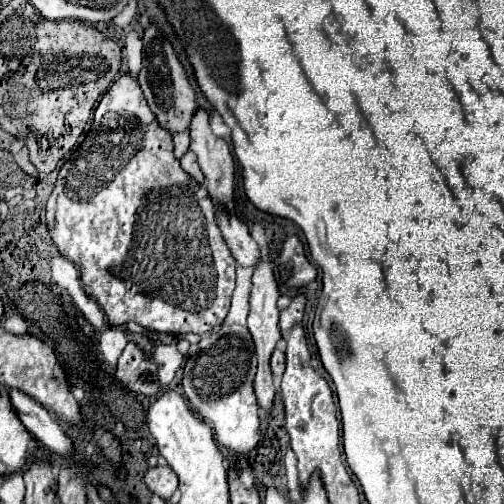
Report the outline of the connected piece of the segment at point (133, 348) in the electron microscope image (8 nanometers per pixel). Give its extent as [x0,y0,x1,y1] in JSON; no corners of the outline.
[117,343,159,395]

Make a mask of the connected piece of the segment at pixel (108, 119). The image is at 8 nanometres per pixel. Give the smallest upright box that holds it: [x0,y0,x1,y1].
[49,73,235,335]

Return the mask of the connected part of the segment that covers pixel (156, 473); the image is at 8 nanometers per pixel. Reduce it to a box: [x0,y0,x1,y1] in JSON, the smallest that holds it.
[145,465,177,499]

